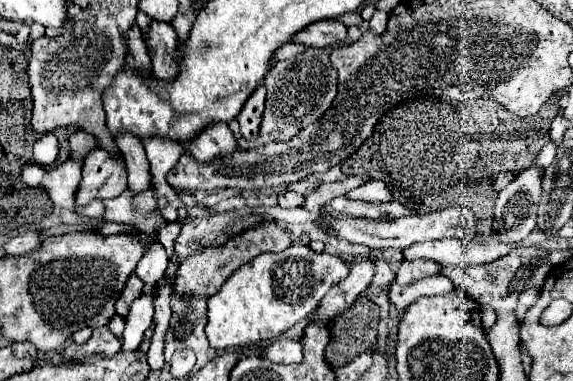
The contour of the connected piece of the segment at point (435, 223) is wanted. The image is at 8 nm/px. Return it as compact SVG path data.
M446 207L438 209L428 215L410 215L410 217L398 217L396 221L374 221L374 219L356 219L356 217L342 217L334 219L330 215L322 217L324 223L334 231L336 237L346 239L350 243L362 243L372 249L384 249L384 247L394 247L394 249L406 249L412 243L420 241L434 241L434 239L444 239L444 237L458 237L464 243L470 243L472 237L476 235L476 217L472 209L466 207Z

